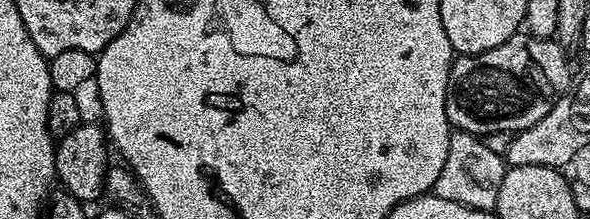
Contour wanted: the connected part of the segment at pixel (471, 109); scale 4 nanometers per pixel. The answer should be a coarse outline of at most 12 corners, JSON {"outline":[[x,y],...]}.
{"outline":[[555,40],[456,57],[447,119],[480,136],[537,124],[573,85]]}

